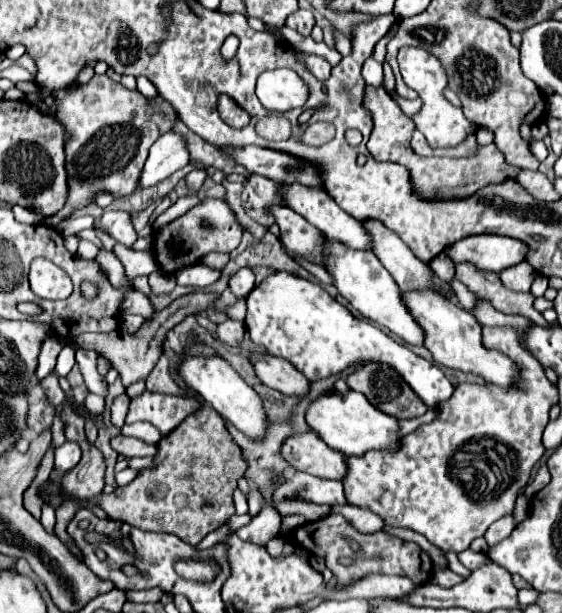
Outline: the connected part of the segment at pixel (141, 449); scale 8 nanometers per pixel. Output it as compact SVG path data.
M113 436L111 438L111 448L117 450L117 454L121 456L151 456L157 452L155 446L143 444L137 438L125 438L125 436Z

